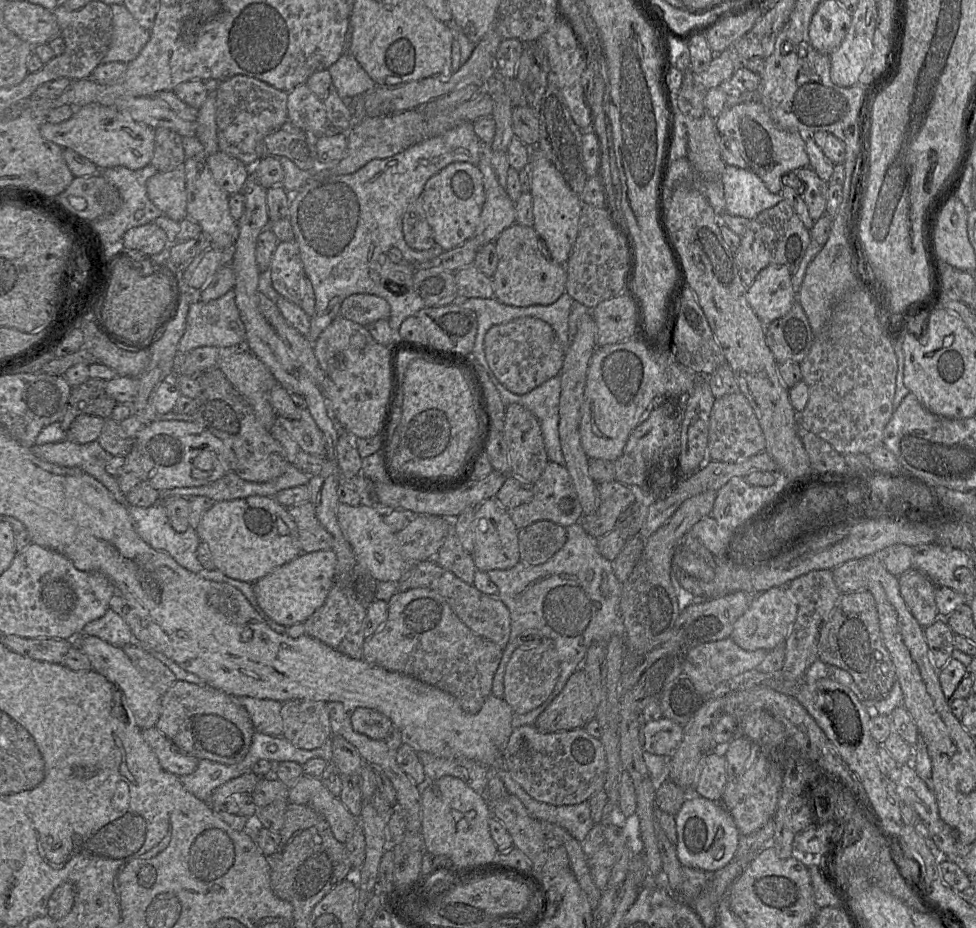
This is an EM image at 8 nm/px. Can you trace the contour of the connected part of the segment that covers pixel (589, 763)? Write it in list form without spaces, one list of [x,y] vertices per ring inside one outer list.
[[[534,725],[513,729],[504,750],[505,767],[526,793],[539,802],[561,806],[587,801],[603,789],[606,756],[602,742],[584,728],[541,733]]]

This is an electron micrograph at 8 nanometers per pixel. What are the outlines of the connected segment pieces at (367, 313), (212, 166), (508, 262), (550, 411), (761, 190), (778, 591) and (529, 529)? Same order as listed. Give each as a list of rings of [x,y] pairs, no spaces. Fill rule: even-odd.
[[[359,293],[343,301],[339,315],[362,326],[368,326],[379,319],[389,319],[390,309],[390,304],[384,298]]]
[[[220,150],[207,156],[206,163],[217,184],[229,195],[242,191],[252,167]]]
[[[514,223],[494,241],[498,255],[497,269],[492,276],[494,297],[509,306],[550,305],[566,293],[565,265],[554,262],[533,227]]]
[[[494,373],[488,376],[500,393],[506,407],[512,403],[521,404],[536,416],[540,423],[549,461],[565,466],[566,461],[559,436],[560,375],[550,378],[524,395],[509,391]]]
[[[726,165],[720,179],[723,184],[726,211],[734,216],[754,219],[761,212],[776,206],[784,199],[780,193],[770,192],[763,181],[750,169]]]
[[[787,586],[773,587],[767,591],[752,595],[749,607],[746,612],[735,622],[730,638],[742,649],[755,651],[764,649],[767,652],[777,645],[784,643],[797,616],[797,604],[795,598]]]
[[[540,520],[518,530],[520,561],[530,565],[547,562],[567,540],[566,528]]]

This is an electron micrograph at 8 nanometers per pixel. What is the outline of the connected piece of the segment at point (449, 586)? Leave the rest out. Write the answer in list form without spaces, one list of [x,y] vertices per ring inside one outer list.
[[[434,560],[411,565],[397,583],[398,592],[415,588],[428,588],[441,595],[458,618],[476,635],[490,640],[504,649],[511,633],[511,616],[507,606],[498,596],[482,593],[474,585],[467,584]]]

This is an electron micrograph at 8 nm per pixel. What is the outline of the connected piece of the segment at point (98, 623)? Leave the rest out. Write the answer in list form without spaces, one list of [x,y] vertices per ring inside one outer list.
[[[111,608],[102,617],[86,624],[82,633],[96,636],[121,649],[127,644],[138,644],[128,624]]]

